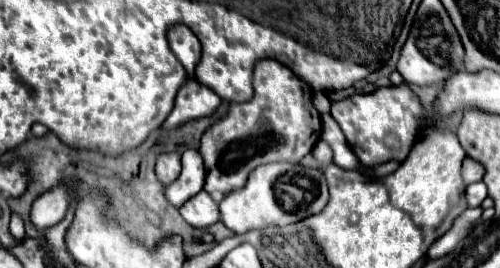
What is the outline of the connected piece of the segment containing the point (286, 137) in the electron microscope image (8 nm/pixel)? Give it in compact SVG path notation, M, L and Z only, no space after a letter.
M264 59L258 61L254 67L254 97L252 101L246 103L232 103L228 115L212 125L204 135L202 135L202 145L200 145L200 155L206 165L206 181L204 189L208 193L220 191L220 193L232 193L234 189L242 189L246 185L248 175L252 169L264 163L274 163L274 161L288 161L288 163L298 163L304 155L310 153L314 143L320 137L320 117L318 111L312 107L310 101L310 87L298 79L286 65L278 63L276 59Z

